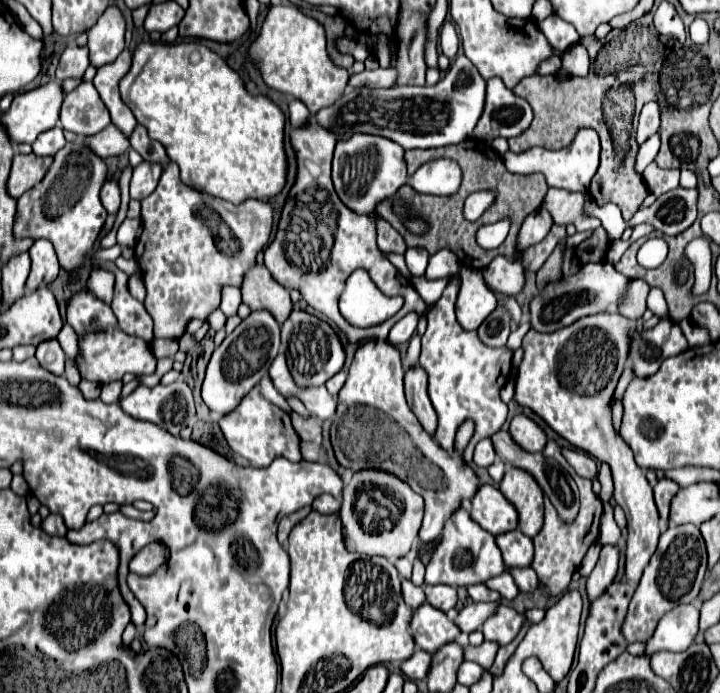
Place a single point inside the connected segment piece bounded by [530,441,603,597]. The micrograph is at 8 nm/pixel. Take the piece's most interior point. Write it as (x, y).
(559, 548)

